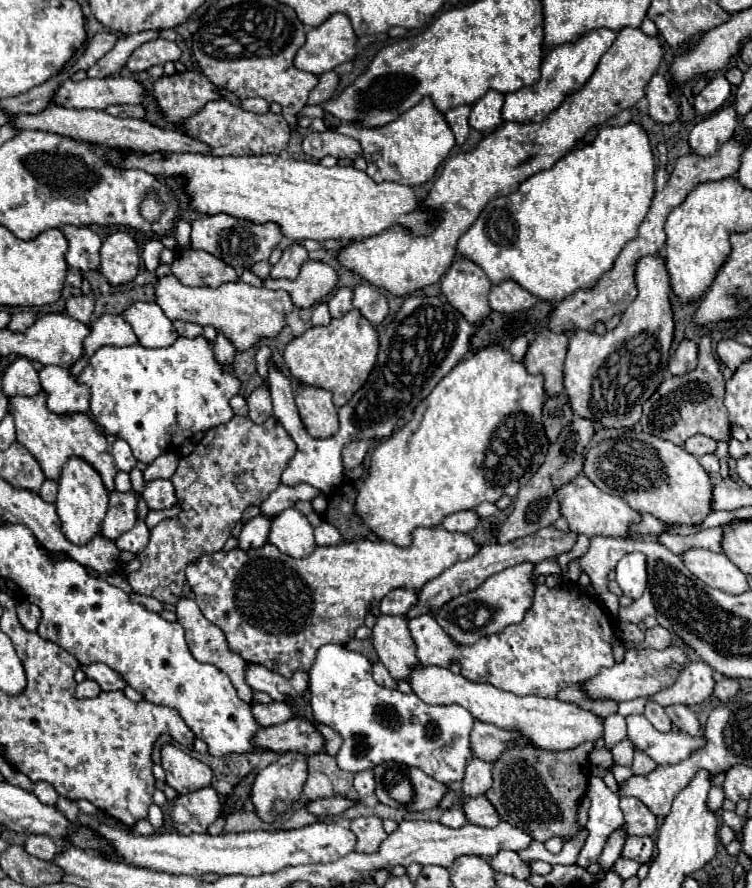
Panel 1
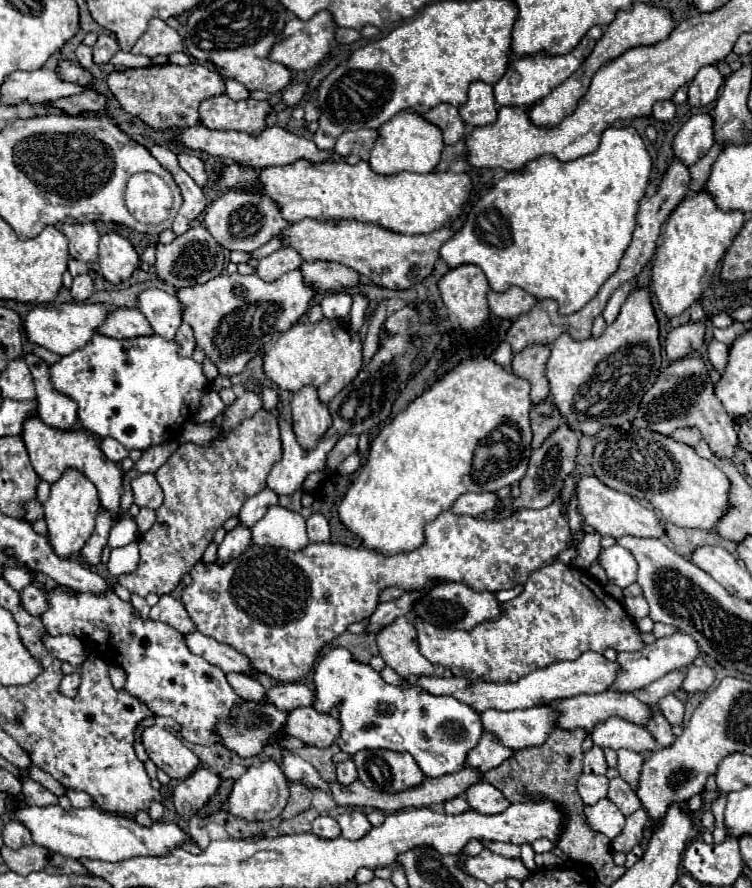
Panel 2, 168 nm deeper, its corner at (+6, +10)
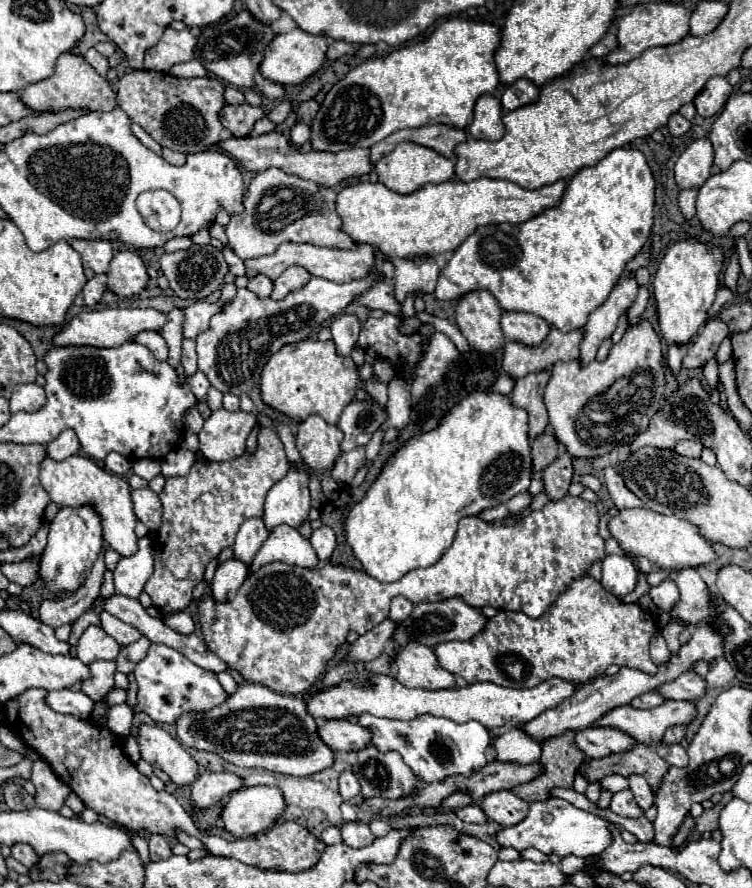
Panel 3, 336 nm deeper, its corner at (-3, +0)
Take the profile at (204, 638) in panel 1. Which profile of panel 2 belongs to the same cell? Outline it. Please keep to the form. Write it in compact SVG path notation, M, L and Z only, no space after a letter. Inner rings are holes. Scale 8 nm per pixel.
M170 594L168 596L162 596L158 600L158 604L152 606L150 618L152 620L166 622L168 626L176 628L182 634L188 634L188 632L194 632L196 630L196 626L192 624L192 620L190 620L184 604L180 600L176 600L174 596L170 596Z

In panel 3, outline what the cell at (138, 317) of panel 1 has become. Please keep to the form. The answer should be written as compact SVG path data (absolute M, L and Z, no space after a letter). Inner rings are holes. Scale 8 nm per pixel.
M195 302L185 308L185 322L183 326L183 338L197 338L201 332L209 328L209 320L213 314L219 312L219 304L209 302Z

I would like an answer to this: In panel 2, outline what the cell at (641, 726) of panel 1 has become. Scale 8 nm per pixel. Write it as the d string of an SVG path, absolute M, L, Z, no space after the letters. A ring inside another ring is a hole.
M608 718L606 722L598 722L590 732L590 738L600 748L612 750L634 750L634 752L650 752L656 750L656 740L648 736L644 726L636 726L622 718Z

